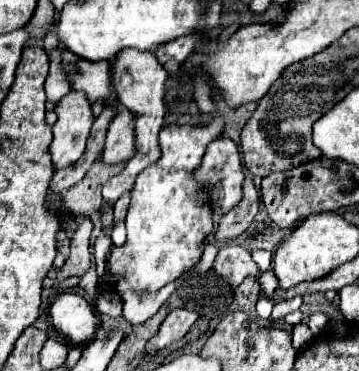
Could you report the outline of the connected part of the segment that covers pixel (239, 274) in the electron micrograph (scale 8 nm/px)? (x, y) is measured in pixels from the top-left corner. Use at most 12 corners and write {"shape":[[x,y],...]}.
{"shape":[[240,244],[220,248],[214,270],[238,286],[258,276],[250,252]]}

